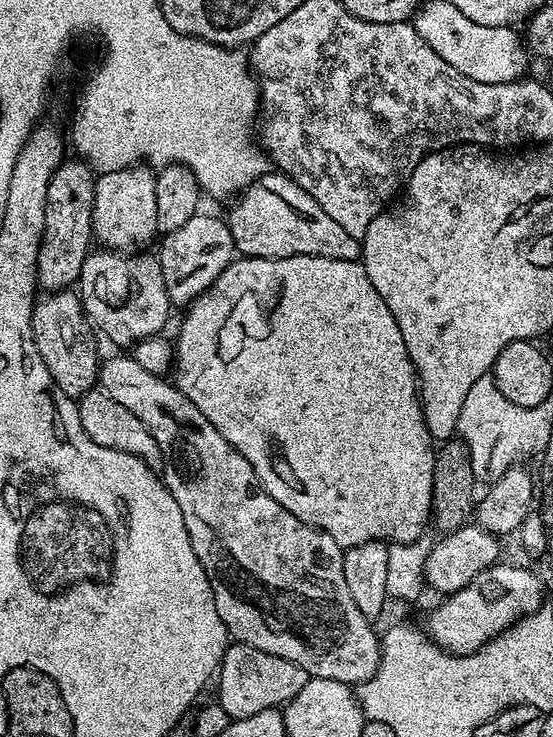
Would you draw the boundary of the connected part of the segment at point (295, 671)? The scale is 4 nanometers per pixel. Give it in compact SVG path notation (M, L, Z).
M232 642L225 650L224 660L218 669L218 703L222 710L226 710L229 721L250 718L250 714L287 704L294 694L298 694L298 690L302 690L302 686L306 686L309 678L302 666L294 666L294 662L278 658L278 654L266 654L266 650L254 650L254 646Z

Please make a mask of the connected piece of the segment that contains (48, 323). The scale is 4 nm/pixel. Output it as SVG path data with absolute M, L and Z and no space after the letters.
M61 290L41 295L33 305L31 330L42 362L46 363L50 376L67 397L78 400L97 385L100 357L94 326L75 291Z

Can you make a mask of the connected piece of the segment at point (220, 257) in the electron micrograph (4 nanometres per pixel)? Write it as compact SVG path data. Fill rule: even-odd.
M197 214L181 228L167 233L159 241L158 259L162 266L162 278L166 278L166 294L173 305L187 306L203 294L230 266L237 255L236 243L228 229L227 219Z

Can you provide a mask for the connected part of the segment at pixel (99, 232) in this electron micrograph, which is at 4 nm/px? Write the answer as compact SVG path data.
M133 166L119 168L113 172L102 172L96 176L96 193L92 207L92 235L97 245L113 252L135 254L149 247L152 239L157 239L158 233L158 198L154 195L156 189L156 172L148 166Z

